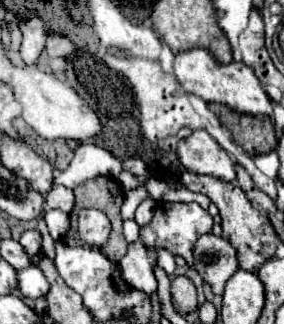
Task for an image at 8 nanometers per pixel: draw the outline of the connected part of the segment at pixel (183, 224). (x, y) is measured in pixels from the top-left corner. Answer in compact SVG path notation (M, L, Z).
M160 202L160 204L156 204L150 224L142 226L140 238L128 246L126 256L118 262L118 268L122 270L122 278L126 278L126 282L130 282L130 286L144 290L148 294L154 294L156 286L158 286L156 276L154 276L154 268L156 268L156 260L158 260L158 248L166 248L170 254L186 258L188 266L192 266L190 258L194 252L194 244L198 242L198 238L202 234L208 234L212 230L212 224L214 224L212 216L204 208L200 208L196 202L190 202L190 204Z

